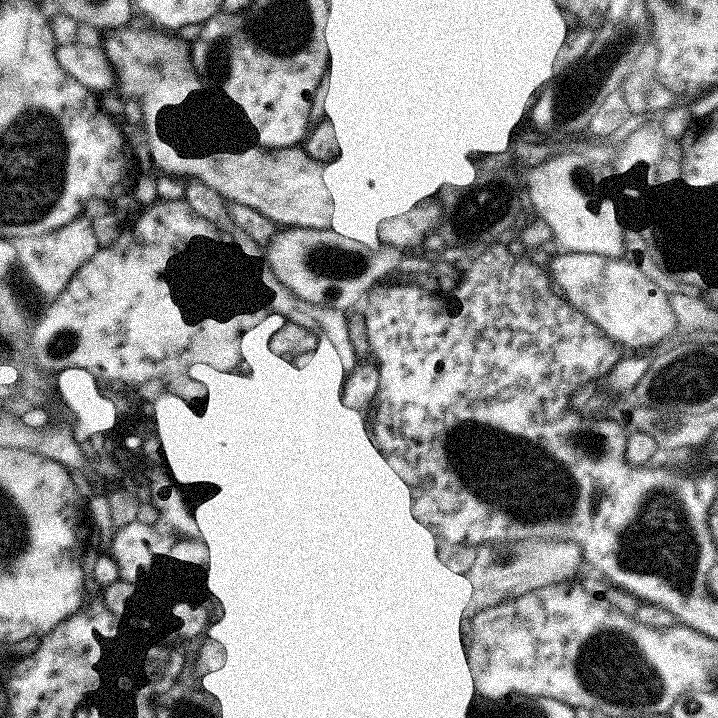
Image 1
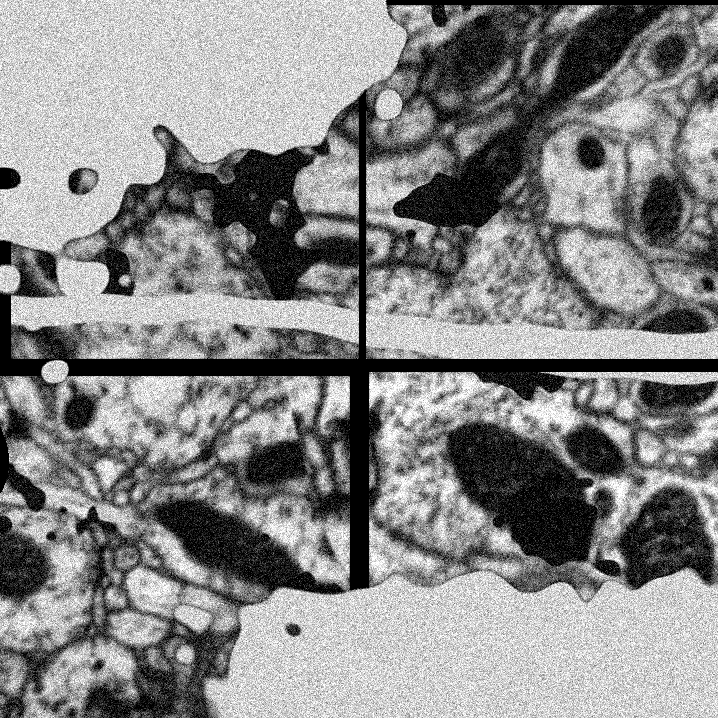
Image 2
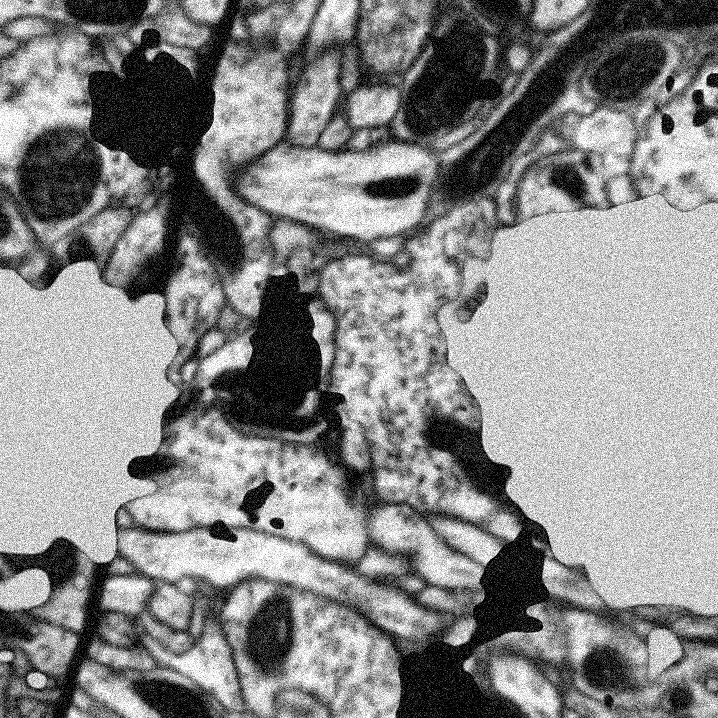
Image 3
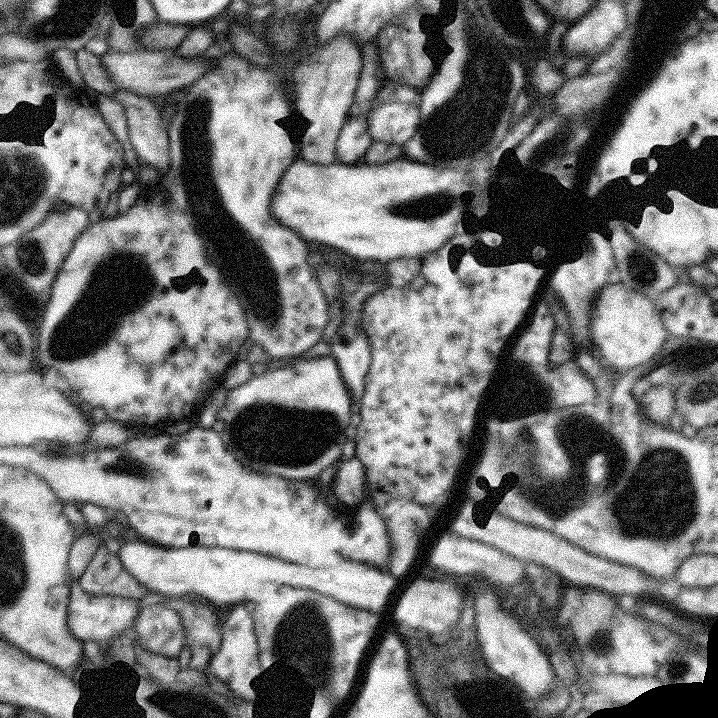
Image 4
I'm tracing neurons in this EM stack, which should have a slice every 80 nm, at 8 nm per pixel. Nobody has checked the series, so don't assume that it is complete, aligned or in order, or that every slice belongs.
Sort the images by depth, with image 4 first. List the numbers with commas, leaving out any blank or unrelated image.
4, 3, 2, 1

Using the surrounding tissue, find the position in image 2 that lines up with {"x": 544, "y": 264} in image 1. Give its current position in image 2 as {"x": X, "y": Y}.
{"x": 541, "y": 237}

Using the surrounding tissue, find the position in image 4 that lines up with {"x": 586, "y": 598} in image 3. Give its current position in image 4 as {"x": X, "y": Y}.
{"x": 580, "y": 570}

